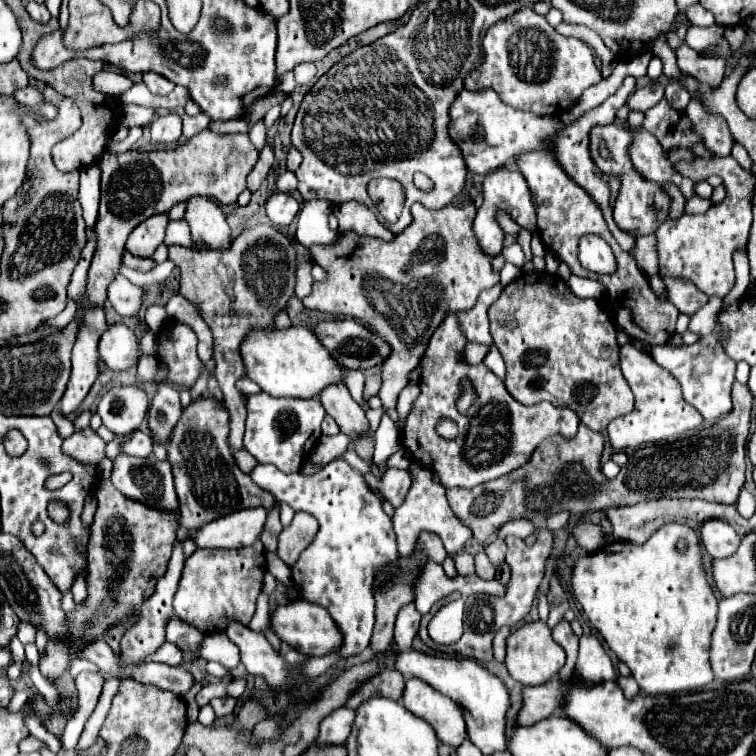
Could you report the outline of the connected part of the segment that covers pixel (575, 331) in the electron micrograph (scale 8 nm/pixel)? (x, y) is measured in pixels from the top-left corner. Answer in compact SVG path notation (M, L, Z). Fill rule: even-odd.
M534 271L524 273L514 283L506 285L498 301L488 309L488 317L494 345L502 353L508 369L504 381L506 389L520 403L534 405L538 401L550 401L554 405L570 407L592 431L604 431L612 419L632 411L634 395L618 365L614 321L596 299L580 299L570 291L562 277Z

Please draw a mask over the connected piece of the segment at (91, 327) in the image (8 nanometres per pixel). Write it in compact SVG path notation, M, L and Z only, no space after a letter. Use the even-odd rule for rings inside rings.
M94 307L86 311L84 325L80 327L78 341L72 349L72 377L68 381L66 393L60 401L60 409L64 415L72 415L78 411L82 401L86 399L92 383L98 377L98 339L106 329L104 309Z

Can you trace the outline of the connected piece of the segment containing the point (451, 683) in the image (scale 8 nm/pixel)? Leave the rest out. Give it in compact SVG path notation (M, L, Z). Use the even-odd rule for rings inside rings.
M414 603L404 605L396 619L394 629L394 645L396 645L396 663L394 667L406 677L418 677L432 685L442 695L450 697L454 703L462 707L468 739L484 753L490 755L494 751L506 749L506 711L508 711L508 691L498 677L478 665L474 659L466 657L452 657L452 655L426 655L412 647L414 637L418 633L420 613L414 609Z

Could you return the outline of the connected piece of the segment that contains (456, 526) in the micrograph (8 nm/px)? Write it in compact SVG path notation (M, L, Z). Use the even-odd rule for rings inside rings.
M412 463L410 473L412 473L410 493L408 493L406 501L394 509L394 515L392 515L398 553L408 555L414 549L414 543L416 543L420 531L432 531L432 533L440 535L446 551L450 555L456 555L462 549L462 545L472 537L470 529L454 515L454 511L450 511L450 505L446 503L446 489L440 483L432 481L432 473L428 467Z

